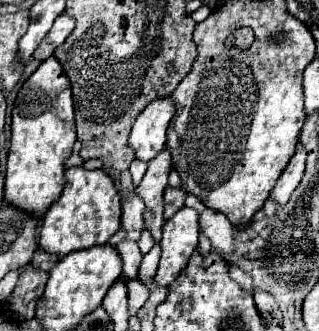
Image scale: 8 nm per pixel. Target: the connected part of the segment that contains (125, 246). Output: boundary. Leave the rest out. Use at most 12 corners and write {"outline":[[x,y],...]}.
{"outline":[[122,239],[116,245],[126,279],[138,275],[142,261],[138,243]]}

